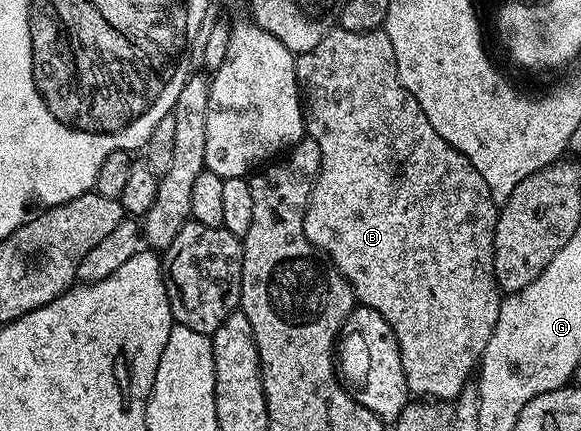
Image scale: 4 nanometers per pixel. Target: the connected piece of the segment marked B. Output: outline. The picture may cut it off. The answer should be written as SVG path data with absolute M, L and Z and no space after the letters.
M335 27L315 47L311 47L311 51L300 54L296 63L297 87L301 90L301 104L305 114L305 133L313 137L315 143L319 143L321 156L321 170L317 172L317 181L305 208L307 239L348 279L354 298L360 304L379 311L379 315L387 319L391 331L395 331L403 375L407 379L410 394L417 399L452 402L470 384L483 351L491 339L491 331L495 331L495 323L499 319L503 297L497 288L493 270L493 236L499 212L498 202L489 196L487 183L483 183L483 175L479 175L479 171L471 167L468 159L455 151L455 147L451 147L447 139L443 139L443 135L435 131L435 127L431 127L419 103L402 87L395 63L395 47L391 47L391 39L385 34L384 28L356 33Z

